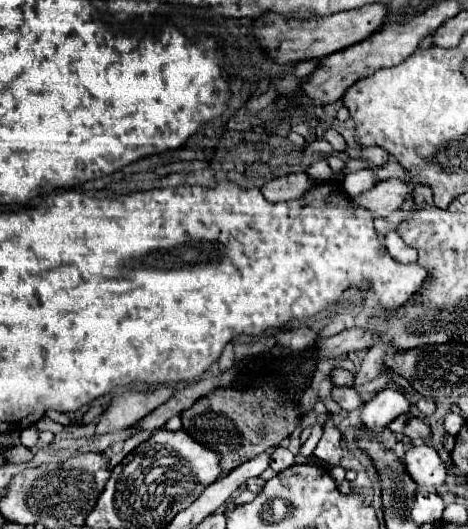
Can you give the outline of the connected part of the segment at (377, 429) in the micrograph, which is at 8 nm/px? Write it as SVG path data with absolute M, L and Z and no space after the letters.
M387 387L379 391L369 403L365 403L361 423L373 433L381 433L395 417L399 417L401 413L407 413L409 407L411 403L407 401L405 393L401 393L399 389Z

